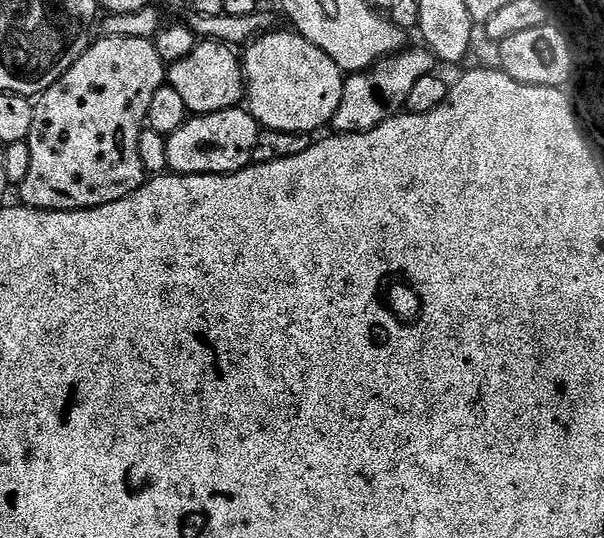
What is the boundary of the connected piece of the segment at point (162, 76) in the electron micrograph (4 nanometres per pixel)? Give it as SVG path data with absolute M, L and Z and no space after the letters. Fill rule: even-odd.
M105 36L93 39L89 48L50 86L46 91L40 93L34 104L34 126L30 126L30 134L27 144L30 146L30 171L26 179L18 185L20 192L19 203L26 208L37 208L38 210L50 210L51 212L73 212L74 210L86 210L106 206L110 202L118 202L118 198L126 198L134 194L146 183L146 173L142 166L142 158L138 158L138 138L144 132L148 123L148 111L154 94L166 82L166 65L158 54L155 43L146 38L122 38L121 36Z

